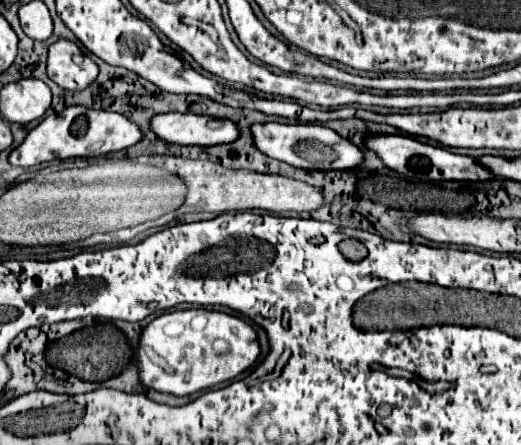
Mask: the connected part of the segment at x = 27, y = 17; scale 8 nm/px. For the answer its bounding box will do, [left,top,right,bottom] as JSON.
[20,1,52,41]

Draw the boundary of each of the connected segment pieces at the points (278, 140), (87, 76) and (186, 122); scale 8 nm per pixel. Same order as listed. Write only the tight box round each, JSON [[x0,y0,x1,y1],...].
[[250,123,362,169],[48,39,98,91],[150,113,238,145]]

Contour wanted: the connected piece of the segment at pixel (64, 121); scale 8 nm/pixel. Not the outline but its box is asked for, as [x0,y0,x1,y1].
[8,107,140,167]

